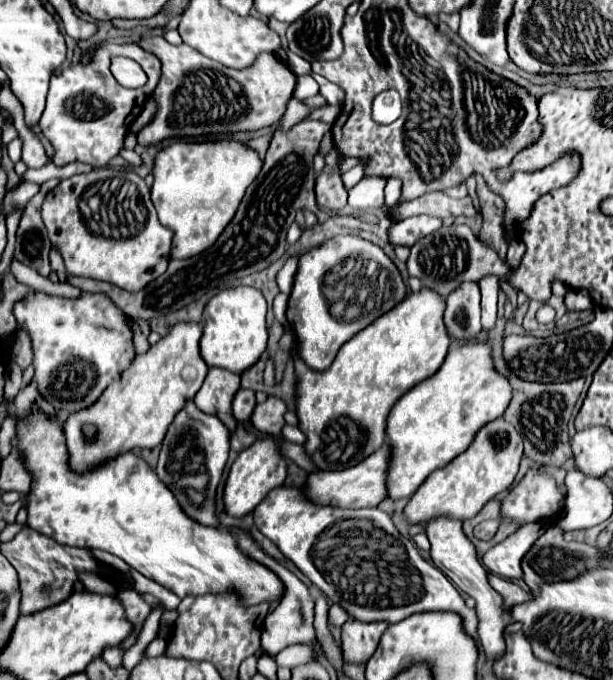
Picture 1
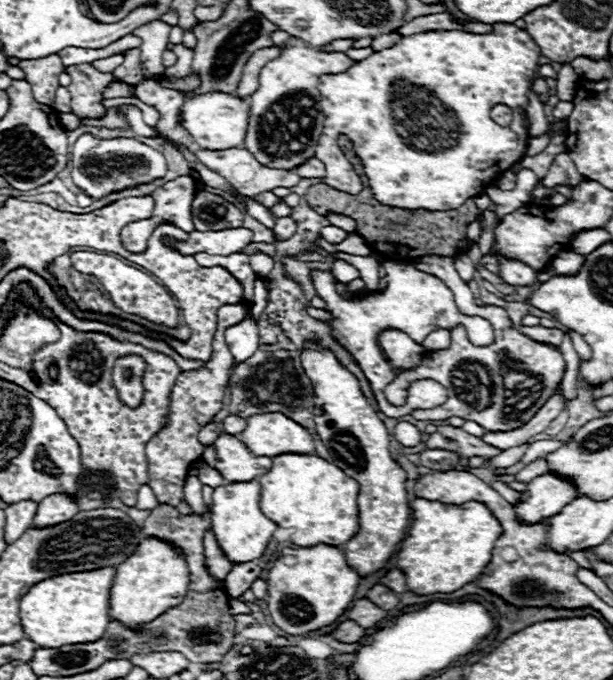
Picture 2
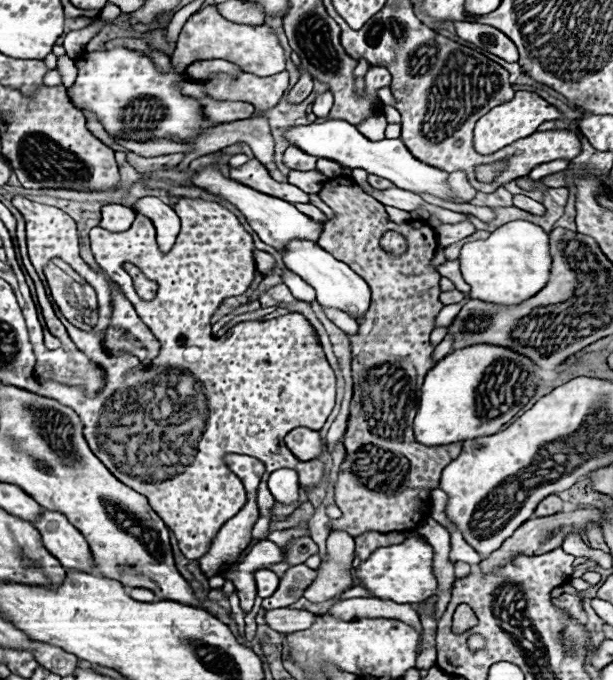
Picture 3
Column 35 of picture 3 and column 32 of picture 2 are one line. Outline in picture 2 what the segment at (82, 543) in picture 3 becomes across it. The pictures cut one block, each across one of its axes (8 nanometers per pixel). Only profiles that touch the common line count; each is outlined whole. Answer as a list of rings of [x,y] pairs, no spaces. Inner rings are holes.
[[[52,494],[44,498],[36,510],[32,526],[44,528],[44,526],[54,526],[56,522],[70,520],[74,514],[80,512],[78,502],[80,502],[80,496],[70,498],[68,494]]]

